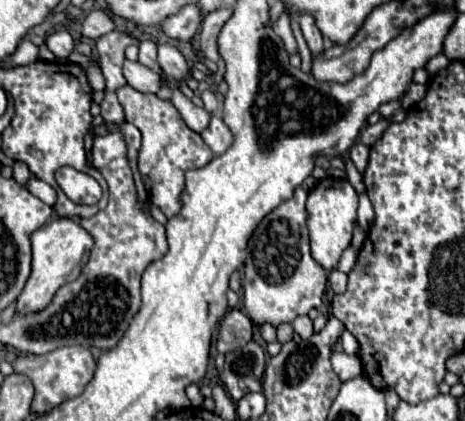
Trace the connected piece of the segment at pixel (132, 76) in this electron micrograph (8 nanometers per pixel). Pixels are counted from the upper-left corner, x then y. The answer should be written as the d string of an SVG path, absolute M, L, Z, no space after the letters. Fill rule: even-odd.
M124 61L124 77L128 85L142 93L156 93L160 89L160 75L156 75L152 69L144 67L142 63Z

